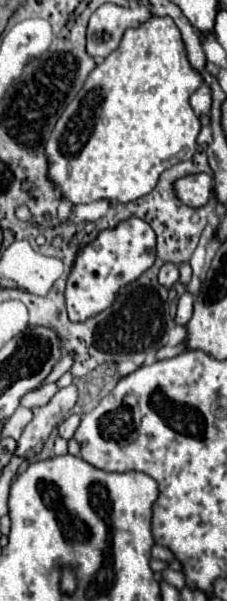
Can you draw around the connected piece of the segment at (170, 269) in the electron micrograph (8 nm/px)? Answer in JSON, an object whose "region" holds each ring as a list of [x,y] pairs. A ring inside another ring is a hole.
{"region":[[[164,263],[160,267],[160,273],[158,273],[158,281],[164,285],[164,287],[172,287],[176,281],[180,279],[180,271],[174,263]]]}

